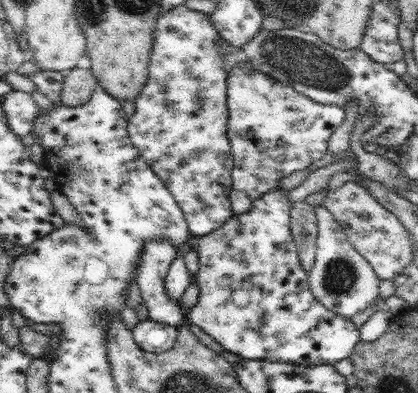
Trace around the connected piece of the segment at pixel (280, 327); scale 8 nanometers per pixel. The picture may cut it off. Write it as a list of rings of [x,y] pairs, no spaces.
[[[279,187],[255,199],[249,211],[234,213],[207,235],[191,238],[192,251],[199,256],[199,273],[193,282],[199,287],[199,301],[191,307],[186,320],[243,360],[281,361],[309,367],[336,364],[351,355],[360,340],[359,328],[350,319],[324,307],[309,290],[308,273],[301,268],[290,230],[291,206],[287,190]]]

